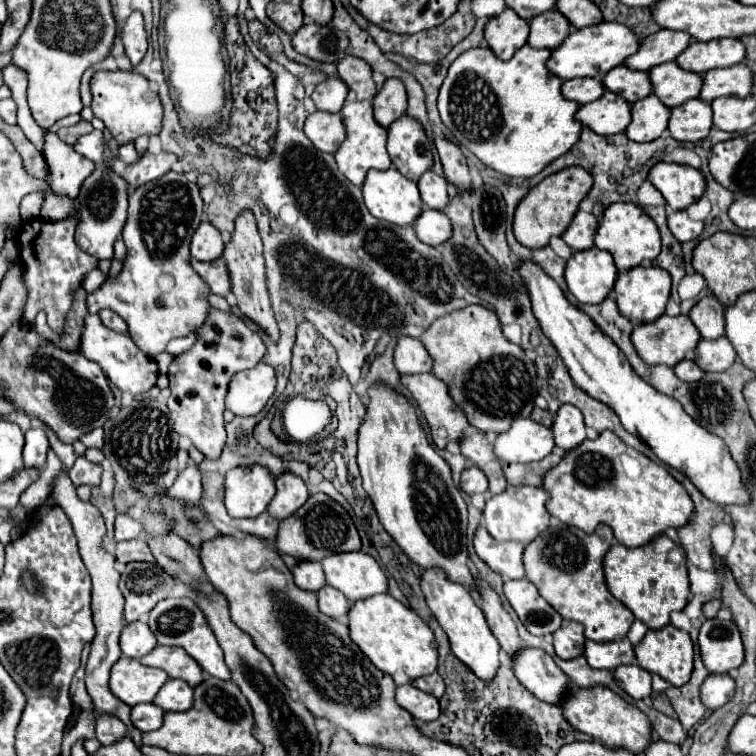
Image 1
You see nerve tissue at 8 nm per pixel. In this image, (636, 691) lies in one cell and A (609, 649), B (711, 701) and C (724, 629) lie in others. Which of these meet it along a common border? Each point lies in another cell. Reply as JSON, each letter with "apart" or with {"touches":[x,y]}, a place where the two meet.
{"A":{"touches":[622,665]},"B":"apart","C":"apart"}

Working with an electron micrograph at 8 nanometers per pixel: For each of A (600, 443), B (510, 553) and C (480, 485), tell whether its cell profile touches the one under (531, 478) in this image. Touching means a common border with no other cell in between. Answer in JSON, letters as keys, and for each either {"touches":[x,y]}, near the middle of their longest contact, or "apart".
{"A":{"touches":[549,470]},"B":"apart","C":"apart"}

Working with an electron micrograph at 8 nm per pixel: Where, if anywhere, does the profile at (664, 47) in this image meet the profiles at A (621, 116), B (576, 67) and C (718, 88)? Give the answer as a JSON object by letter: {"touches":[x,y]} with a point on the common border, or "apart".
{"A":"apart","B":{"touches":[633,53]},"C":"apart"}

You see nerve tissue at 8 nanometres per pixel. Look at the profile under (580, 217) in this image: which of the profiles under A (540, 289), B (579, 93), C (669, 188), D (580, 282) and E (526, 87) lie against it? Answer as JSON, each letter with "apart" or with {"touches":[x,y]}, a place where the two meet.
{"A":"apart","B":"apart","C":"apart","D":{"touches":[584,249]},"E":"apart"}

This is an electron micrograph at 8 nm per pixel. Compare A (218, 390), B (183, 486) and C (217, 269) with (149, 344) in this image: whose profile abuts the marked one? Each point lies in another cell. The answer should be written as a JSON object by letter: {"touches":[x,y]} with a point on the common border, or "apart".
{"A":{"touches":[205,320]},"B":"apart","C":{"touches":[199,275]}}

